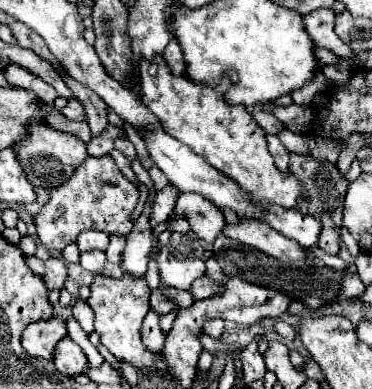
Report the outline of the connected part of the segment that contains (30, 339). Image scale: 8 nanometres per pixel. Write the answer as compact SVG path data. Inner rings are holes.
M60 318L40 320L22 334L22 346L30 356L52 360L56 344L66 336L66 322Z

